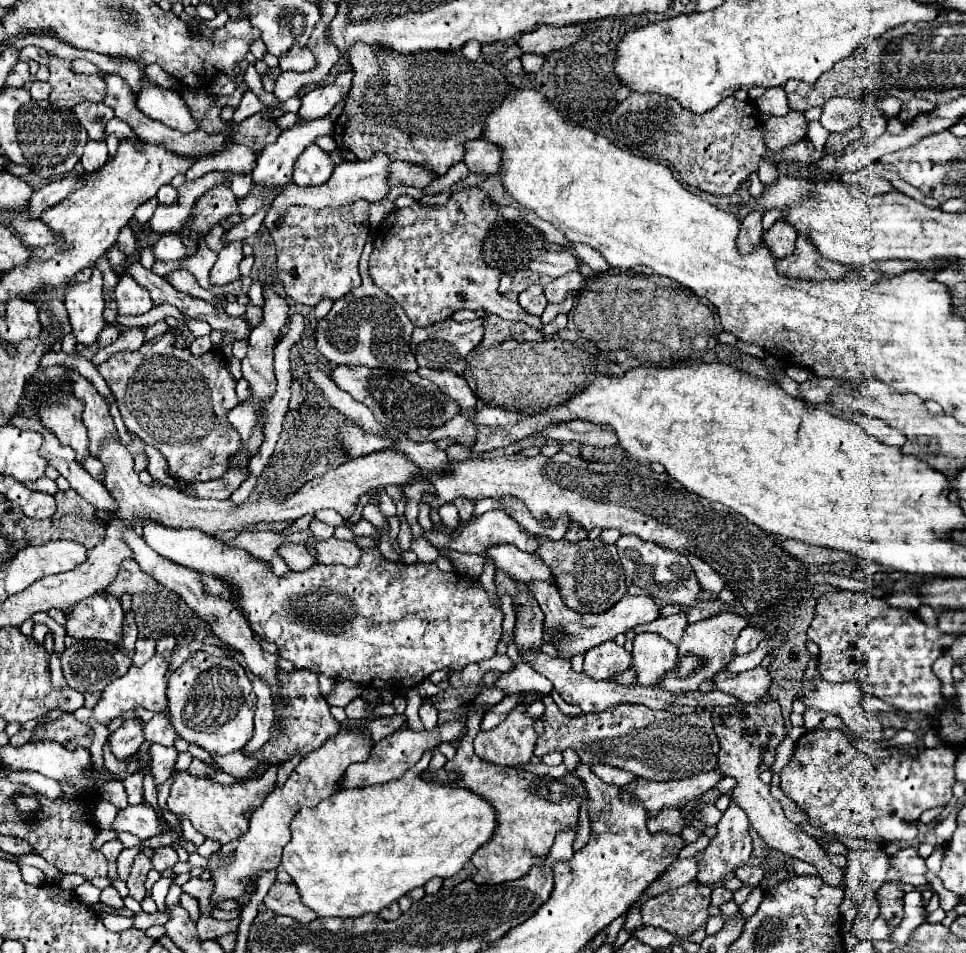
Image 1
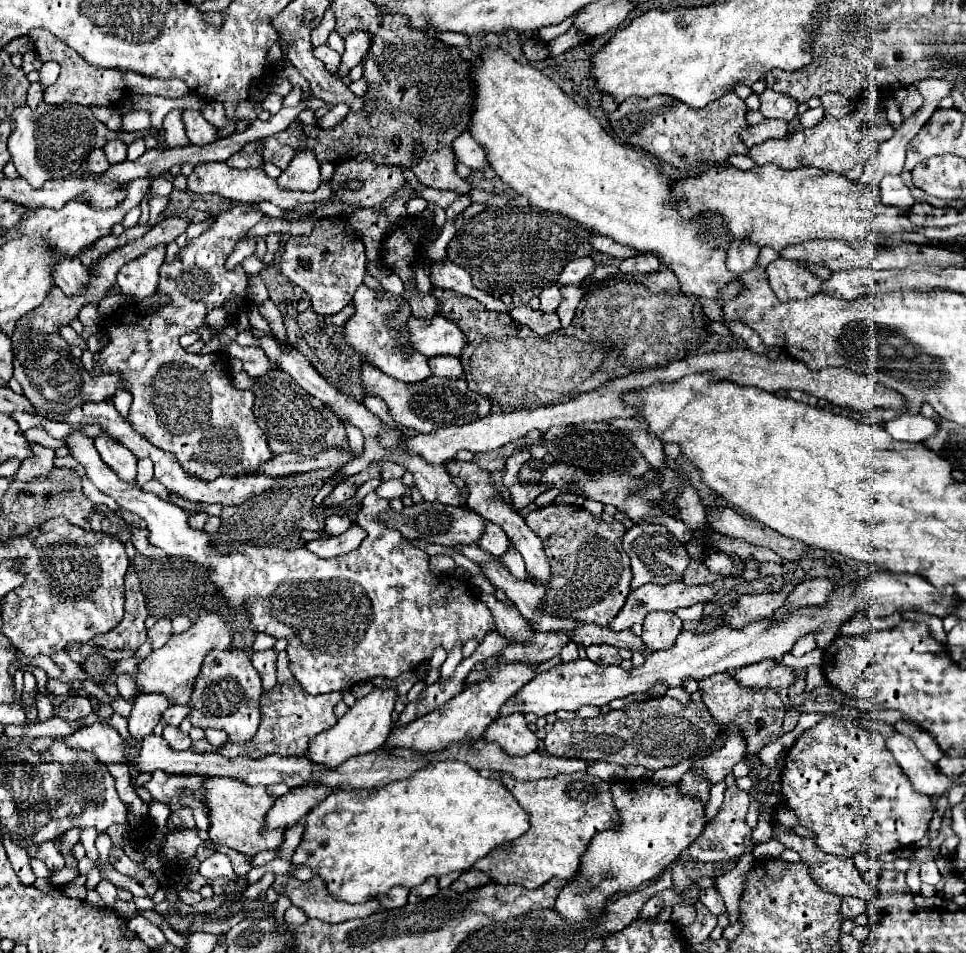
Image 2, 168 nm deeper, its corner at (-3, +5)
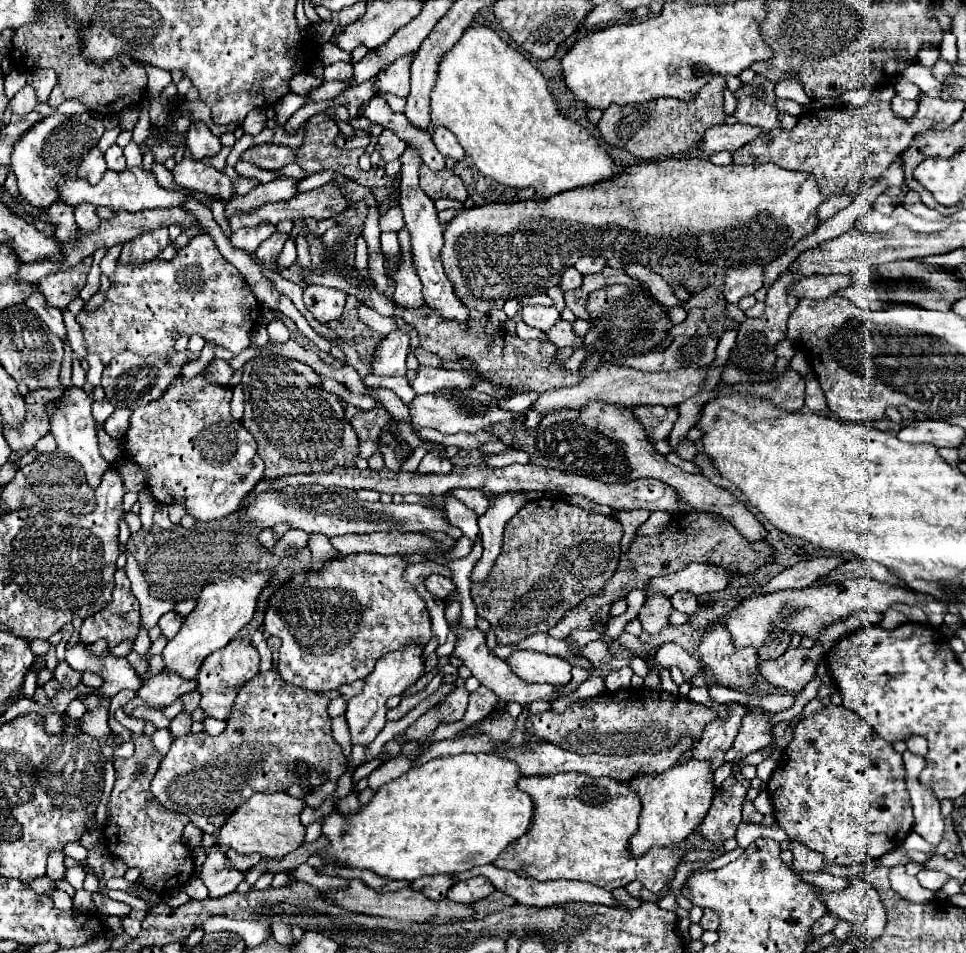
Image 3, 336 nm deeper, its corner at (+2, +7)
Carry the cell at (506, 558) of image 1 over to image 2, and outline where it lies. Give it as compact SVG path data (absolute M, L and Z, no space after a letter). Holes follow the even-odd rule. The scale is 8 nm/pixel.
M489 523L489 531L485 531L481 543L477 543L477 545L483 547L493 557L503 557L511 543L509 543L509 537L505 535L505 531L501 531L501 527L497 527L495 523Z

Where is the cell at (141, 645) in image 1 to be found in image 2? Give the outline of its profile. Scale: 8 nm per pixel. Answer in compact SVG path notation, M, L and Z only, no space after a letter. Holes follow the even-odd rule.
M159 619L149 631L147 631L147 637L153 645L153 649L159 649L167 643L167 639L171 637L171 621L169 619Z

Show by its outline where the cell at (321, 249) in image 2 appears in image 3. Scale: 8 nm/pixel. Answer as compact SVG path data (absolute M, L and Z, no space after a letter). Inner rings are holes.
M312 285L304 291L304 305L314 315L314 319L322 325L340 319L344 311L344 303L346 303L346 295L330 287Z

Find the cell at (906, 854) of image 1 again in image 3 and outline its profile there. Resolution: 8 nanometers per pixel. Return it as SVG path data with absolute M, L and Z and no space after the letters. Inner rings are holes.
M924 867L916 877L918 877L920 885L926 887L926 889L930 889L930 891L938 891L950 879L950 875L942 873L942 871L932 871L928 867Z

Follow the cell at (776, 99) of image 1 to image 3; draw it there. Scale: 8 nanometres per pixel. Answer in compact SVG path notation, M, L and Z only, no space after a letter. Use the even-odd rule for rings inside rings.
M756 75L750 83L744 83L736 93L736 109L734 109L734 117L738 123L742 125L752 125L752 127L760 127L762 131L772 131L772 129L778 129L780 127L780 121L778 121L778 109L774 107L776 103L776 93L774 93L774 81L762 77L762 75Z

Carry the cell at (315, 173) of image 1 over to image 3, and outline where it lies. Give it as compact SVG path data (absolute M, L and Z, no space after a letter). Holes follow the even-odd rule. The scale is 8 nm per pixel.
M280 177L276 181L270 181L270 183L260 183L256 189L252 189L248 195L244 197L234 197L232 201L226 203L226 219L232 217L234 213L250 213L266 203L278 203L278 201L288 201L294 197L296 193L296 179L290 179L290 177Z

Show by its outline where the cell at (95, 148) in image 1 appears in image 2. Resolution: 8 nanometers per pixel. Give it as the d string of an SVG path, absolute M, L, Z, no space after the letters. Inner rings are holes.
M93 149L87 159L87 171L103 173L103 171L107 171L107 167L109 167L109 161L107 161L103 149Z

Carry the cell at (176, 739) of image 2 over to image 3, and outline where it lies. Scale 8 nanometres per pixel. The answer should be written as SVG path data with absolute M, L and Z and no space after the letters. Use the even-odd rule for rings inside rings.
M182 711L180 715L176 715L170 723L170 731L174 737L182 737L190 733L190 725L192 725L192 717L188 711Z

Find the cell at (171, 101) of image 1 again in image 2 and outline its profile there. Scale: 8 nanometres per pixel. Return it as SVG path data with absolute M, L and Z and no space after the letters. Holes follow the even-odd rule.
M181 109L181 121L183 121L187 137L193 145L209 145L217 139L217 129L203 119L201 111Z

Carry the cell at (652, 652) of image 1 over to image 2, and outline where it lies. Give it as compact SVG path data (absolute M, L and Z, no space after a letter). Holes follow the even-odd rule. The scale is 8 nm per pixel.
M649 613L643 621L643 643L647 651L671 649L675 645L677 635L681 633L681 619L675 613Z

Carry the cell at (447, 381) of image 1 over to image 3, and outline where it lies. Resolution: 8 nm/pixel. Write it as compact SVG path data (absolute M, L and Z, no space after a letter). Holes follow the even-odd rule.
M416 347L416 349L414 349L414 355L416 355L416 359L418 359L420 365L428 365L428 367L440 367L440 365L442 365L440 357L436 357L436 355L430 353L430 351L424 351L422 347Z

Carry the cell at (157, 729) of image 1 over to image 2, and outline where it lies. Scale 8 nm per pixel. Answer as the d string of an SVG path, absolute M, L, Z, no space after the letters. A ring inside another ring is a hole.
M171 705L163 715L161 715L161 721L165 725L171 725L171 727L179 727L181 721L187 717L189 713L189 705Z

